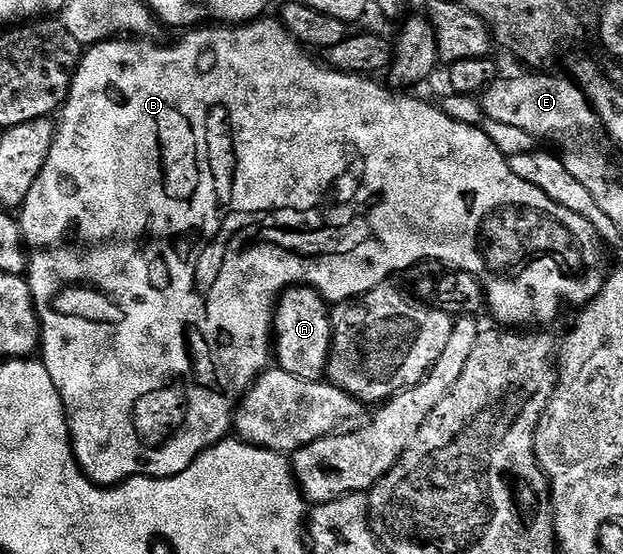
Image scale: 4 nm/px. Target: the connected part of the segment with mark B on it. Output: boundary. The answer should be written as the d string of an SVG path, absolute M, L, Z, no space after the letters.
M262 17L260 20L246 22L242 25L208 24L200 28L190 29L182 33L177 46L152 46L149 40L110 40L101 42L97 46L90 46L81 55L81 63L73 73L73 83L69 95L65 98L65 105L59 111L59 121L55 126L53 143L49 158L43 164L43 170L31 184L31 192L27 192L27 200L19 208L21 223L21 239L25 242L27 251L27 281L29 291L33 297L33 307L37 309L37 320L41 324L41 345L39 347L40 361L44 362L47 372L51 372L51 380L63 400L65 418L69 422L69 440L73 443L73 454L81 465L81 471L92 482L99 486L118 486L129 478L168 478L186 470L191 463L203 453L210 450L217 442L222 442L230 433L235 422L235 411L239 400L253 387L260 374L264 374L271 366L271 339L273 337L273 315L275 303L282 290L291 286L309 286L321 293L326 303L352 302L361 295L371 292L371 288L388 282L400 270L413 266L416 262L425 262L434 258L437 262L446 262L446 267L462 274L469 274L484 290L484 301L487 310L498 318L500 325L505 328L525 328L528 322L534 322L534 327L545 328L548 322L557 318L561 310L561 302L570 302L576 308L584 307L596 298L597 293L605 287L607 269L605 270L605 250L601 247L598 227L593 226L579 212L571 212L563 204L551 200L547 192L539 192L535 184L527 184L527 180L519 180L515 172L511 172L508 157L499 150L492 140L485 134L480 125L468 126L453 120L444 114L440 105L420 102L412 98L412 93L398 92L388 85L380 86L377 80L364 74L344 74L333 70L330 66L317 62L314 55L296 38L287 32L287 28L276 17Z

